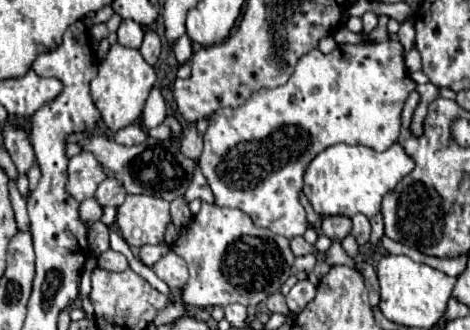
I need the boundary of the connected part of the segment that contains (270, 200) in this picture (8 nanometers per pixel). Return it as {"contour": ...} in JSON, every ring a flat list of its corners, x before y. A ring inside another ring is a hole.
{"contour":[[387,40,387,42,363,42,363,44,341,44,337,46,333,52,329,54,323,54,319,50,311,50,307,52,305,56,299,58,297,66,295,66,295,72,291,74,291,78,287,80,287,84,283,86,277,86,277,88,261,88,259,92,251,94,251,98,237,106,237,108,219,108,217,112,213,112,209,116,209,126,207,126,207,132,205,132,205,150,199,158,199,168,203,172,203,176,207,178,213,194,215,194,215,204,217,206,223,206,223,208,239,208,243,210,245,214,249,214,253,218,253,222,261,228,269,228,271,232,275,234,281,234,285,238,295,238,295,236,301,236,305,230,307,230,307,218,305,218,305,208,301,206,299,202,299,192,303,190,303,174,309,166,309,162,319,154,323,152,325,148,337,144,337,142,343,142,343,144,361,144,361,146,369,146,373,150,387,150,389,146,393,146,399,138,399,128,401,128,401,110,403,110,403,104,409,96,411,90,417,90,419,84,415,84,407,70,405,70,405,64,403,64,403,48,397,40]]}

